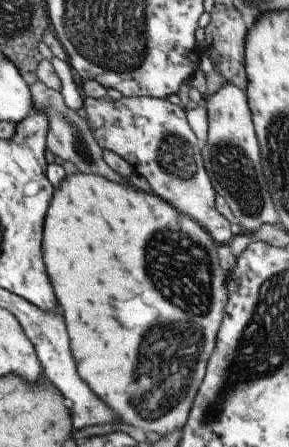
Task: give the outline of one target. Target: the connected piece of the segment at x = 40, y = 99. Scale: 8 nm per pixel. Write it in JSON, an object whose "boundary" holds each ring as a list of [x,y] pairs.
{"boundary":[[[31,74],[26,76],[27,88],[29,88],[29,94],[31,94],[31,100],[33,100],[33,114],[35,112],[43,112],[47,116],[47,132],[45,139],[45,146],[53,156],[57,155],[64,161],[75,164],[78,172],[83,174],[97,174],[107,178],[107,180],[113,180],[115,184],[125,183],[126,180],[119,176],[112,168],[109,168],[108,164],[105,164],[101,154],[103,149],[97,144],[91,130],[89,130],[89,124],[87,120],[81,118],[77,111],[69,109],[65,106],[63,98],[59,91],[47,88],[45,84],[41,84],[41,80],[37,80]]]}

